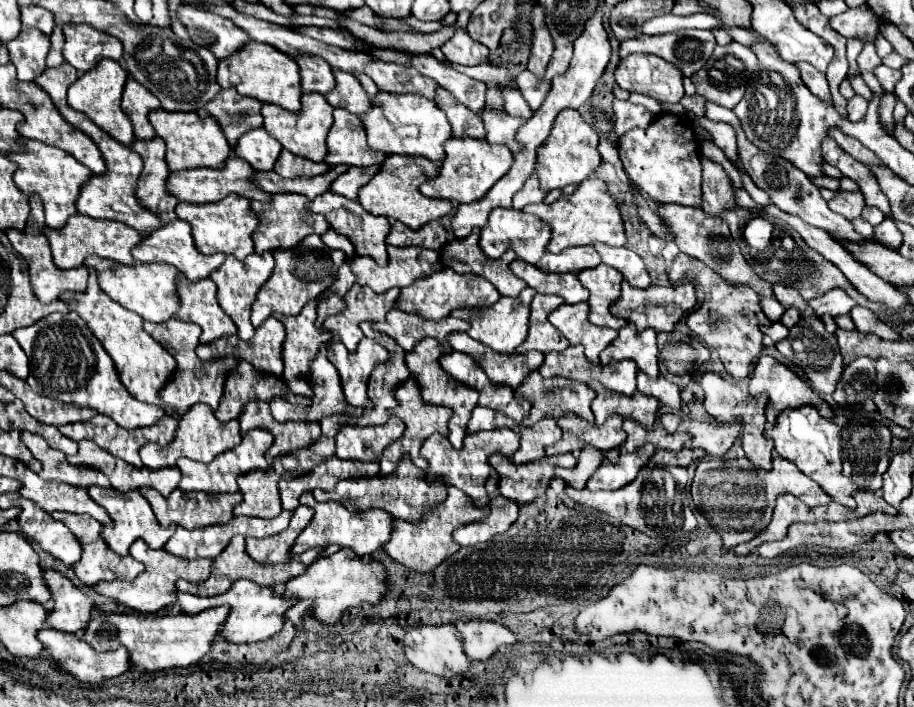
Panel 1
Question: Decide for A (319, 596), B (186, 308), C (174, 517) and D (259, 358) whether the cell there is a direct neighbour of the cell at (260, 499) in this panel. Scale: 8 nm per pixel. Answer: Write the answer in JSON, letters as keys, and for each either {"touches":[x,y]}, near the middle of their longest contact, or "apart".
{"A":"apart","B":"apart","C":{"touches":[238,503]},"D":"apart"}

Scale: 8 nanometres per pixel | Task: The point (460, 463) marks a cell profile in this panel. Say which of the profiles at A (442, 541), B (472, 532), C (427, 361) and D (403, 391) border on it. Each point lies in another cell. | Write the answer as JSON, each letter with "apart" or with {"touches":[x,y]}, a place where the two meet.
{"A":{"touches":[468,496]},"B":{"touches":[486,489]},"C":{"touches":[453,446]},"D":{"touches":[423,444]}}

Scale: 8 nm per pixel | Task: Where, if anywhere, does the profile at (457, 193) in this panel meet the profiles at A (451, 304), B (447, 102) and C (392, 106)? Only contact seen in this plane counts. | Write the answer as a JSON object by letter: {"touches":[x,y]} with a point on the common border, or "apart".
{"A":"apart","B":{"touches":[468,137]},"C":{"touches":[444,150]}}

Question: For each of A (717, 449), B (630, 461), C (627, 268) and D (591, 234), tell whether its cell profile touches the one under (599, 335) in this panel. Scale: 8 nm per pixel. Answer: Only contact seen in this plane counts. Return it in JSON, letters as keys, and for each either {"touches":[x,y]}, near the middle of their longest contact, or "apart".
{"A":"apart","B":"apart","C":"apart","D":"apart"}

